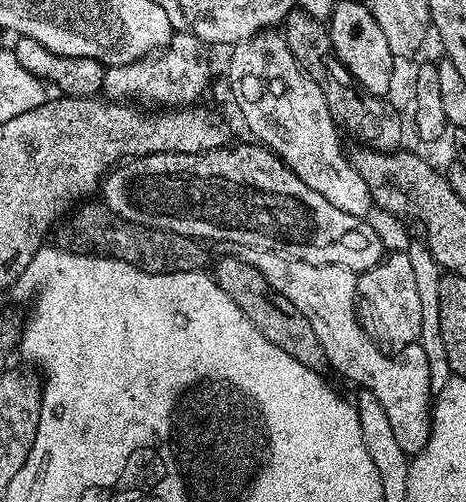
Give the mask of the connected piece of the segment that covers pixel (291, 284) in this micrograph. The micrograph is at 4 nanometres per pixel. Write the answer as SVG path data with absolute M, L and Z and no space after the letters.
M234 245L234 255L241 258L241 262L249 262L261 274L265 274L265 282L277 290L277 294L289 298L305 319L309 326L313 326L313 334L317 334L317 342L321 342L321 350L325 350L325 358L328 365L336 368L347 380L352 380L364 392L371 392L377 402L381 402L386 417L401 450L409 454L422 452L427 447L431 437L431 425L433 423L433 393L429 382L429 362L425 359L425 350L418 342L398 349L394 354L388 354L359 323L359 314L355 311L355 282L357 273L353 270L345 270L345 266L317 266L309 262L294 260L288 256L278 256L273 250L261 250L253 246Z

